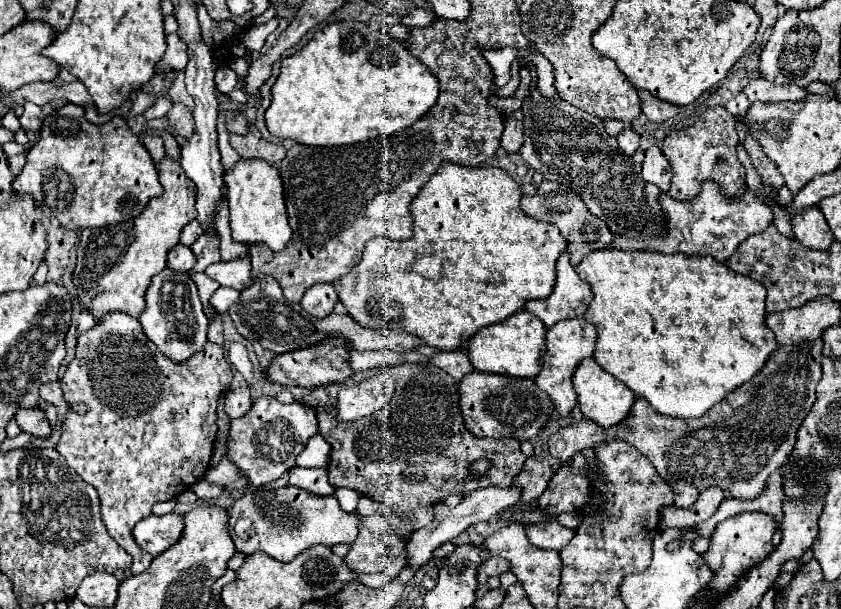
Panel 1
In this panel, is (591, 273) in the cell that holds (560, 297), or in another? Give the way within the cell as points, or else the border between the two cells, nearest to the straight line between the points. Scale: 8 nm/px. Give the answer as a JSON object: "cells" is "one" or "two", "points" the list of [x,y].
{"cells":"two","points":[[576,267],[579,278],[589,284],[594,294],[593,301],[589,304],[586,315]]}

